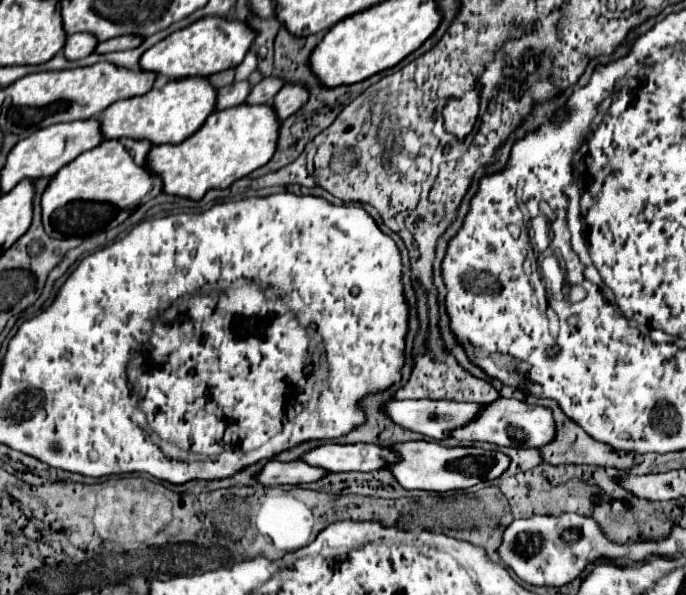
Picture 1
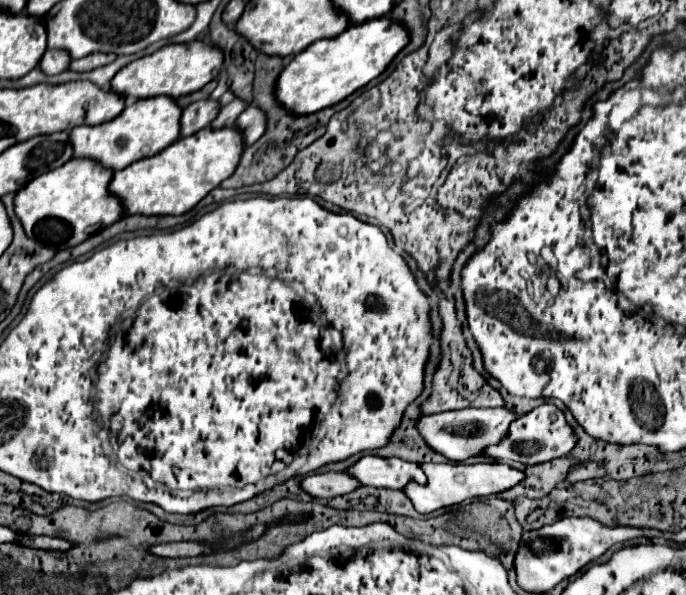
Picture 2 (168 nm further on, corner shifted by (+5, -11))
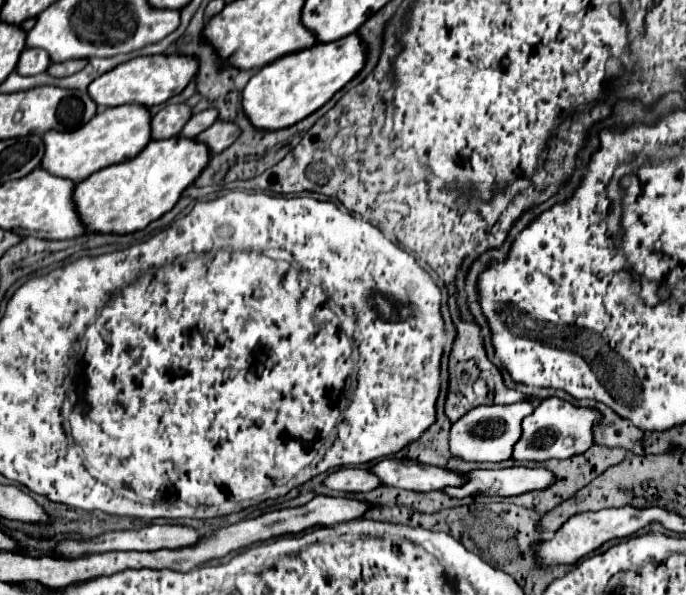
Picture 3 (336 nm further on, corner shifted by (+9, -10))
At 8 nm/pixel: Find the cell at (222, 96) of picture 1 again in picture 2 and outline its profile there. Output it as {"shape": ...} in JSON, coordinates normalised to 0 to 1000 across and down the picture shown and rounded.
{"shape":[[[289,168],[268,182],[265,192],[265,229],[280,229],[283,222],[300,215],[321,188],[321,171],[315,168]]]}

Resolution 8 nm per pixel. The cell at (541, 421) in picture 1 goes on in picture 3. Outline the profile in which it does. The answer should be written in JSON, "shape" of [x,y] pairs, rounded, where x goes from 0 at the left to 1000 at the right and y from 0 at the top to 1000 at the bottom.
{"shape":[[[802,667],[787,674],[770,704],[761,708],[761,734],[749,751],[749,771],[770,775],[796,775],[796,771],[828,771],[834,765],[845,765],[866,748],[863,721],[878,708],[878,694],[860,684],[837,684],[828,674],[813,667]]]}

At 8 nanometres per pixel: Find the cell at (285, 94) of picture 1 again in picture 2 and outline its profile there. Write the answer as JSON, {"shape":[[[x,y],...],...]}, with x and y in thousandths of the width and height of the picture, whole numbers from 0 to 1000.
{"shape":[[[362,178],[350,198],[344,202],[344,212],[356,222],[356,235],[359,242],[370,242],[382,225],[385,225],[385,215],[388,215],[388,195],[385,195],[385,185],[373,182],[373,178]]]}

